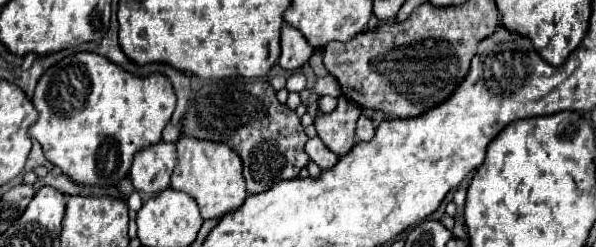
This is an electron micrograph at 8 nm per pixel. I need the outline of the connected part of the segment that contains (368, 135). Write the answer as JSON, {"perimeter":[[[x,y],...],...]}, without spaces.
{"perimeter":[[[360,116],[356,124],[356,140],[372,140],[374,136],[374,124],[370,118]]]}

